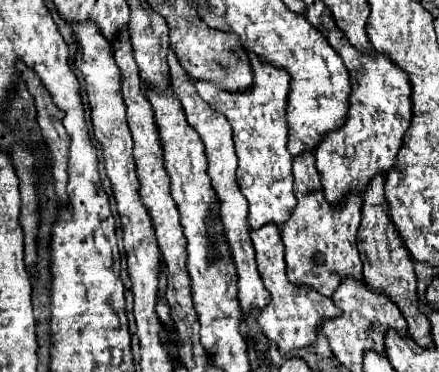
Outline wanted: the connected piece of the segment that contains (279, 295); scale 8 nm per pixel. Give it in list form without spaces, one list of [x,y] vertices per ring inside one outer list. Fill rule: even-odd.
[[[267,223],[261,229],[251,231],[251,241],[257,251],[257,265],[259,275],[263,279],[265,289],[271,295],[271,301],[267,307],[261,309],[261,315],[257,319],[263,335],[267,339],[273,339],[281,353],[291,353],[293,349],[307,347],[313,343],[317,335],[317,327],[323,323],[323,319],[331,319],[341,315],[341,311],[333,305],[329,297],[323,297],[321,293],[313,291],[313,287],[305,285],[293,285],[285,275],[285,261],[283,261],[283,243],[279,237],[279,227],[275,223]]]

